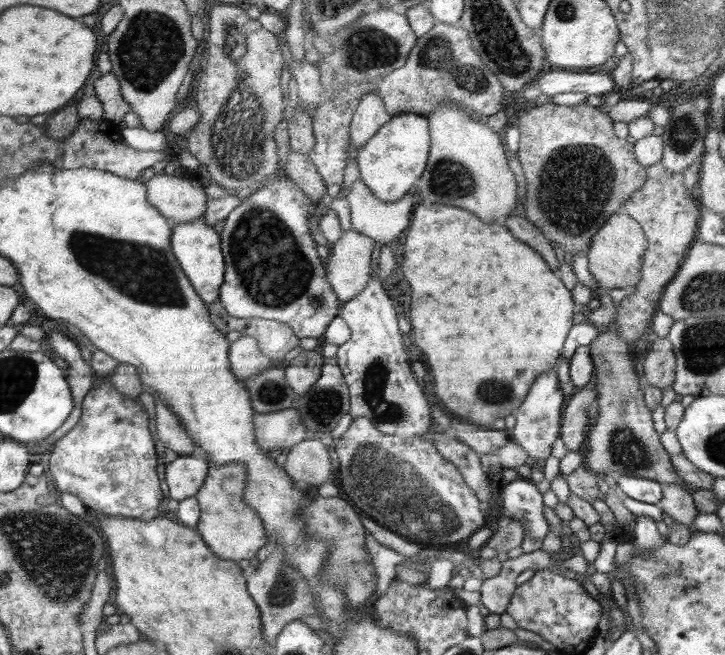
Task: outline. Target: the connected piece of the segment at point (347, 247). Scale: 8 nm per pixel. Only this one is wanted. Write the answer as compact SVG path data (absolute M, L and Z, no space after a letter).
M351 228L343 231L342 236L335 243L329 245L330 255L325 261L326 279L342 306L346 302L350 302L357 294L361 294L364 286L367 286L368 282L371 281L374 242L368 236L364 236L364 234Z

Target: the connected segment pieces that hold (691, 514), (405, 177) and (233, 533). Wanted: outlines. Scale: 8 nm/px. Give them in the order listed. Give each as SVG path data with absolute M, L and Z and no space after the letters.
M661 482L661 486L663 488L662 499L657 504L661 510L675 521L688 526L692 524L699 512L694 506L690 491L680 485L676 485L676 483Z
M400 113L380 129L360 149L354 151L358 162L360 181L378 201L397 202L413 192L417 181L426 171L430 151L429 122L426 116Z
M208 462L208 476L200 490L195 494L200 506L200 518L195 529L202 535L206 545L216 556L236 561L254 558L262 546L268 545L268 532L260 514L254 512L244 502L244 487L246 487L246 468L238 462L216 466Z

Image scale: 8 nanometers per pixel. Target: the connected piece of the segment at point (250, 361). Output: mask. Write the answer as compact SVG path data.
M241 336L229 343L231 371L240 379L248 379L260 374L270 366L267 357L258 346L255 338Z

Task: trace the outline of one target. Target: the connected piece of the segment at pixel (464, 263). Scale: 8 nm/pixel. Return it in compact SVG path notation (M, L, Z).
M432 204L430 208L423 205L416 205L413 209L413 215L406 238L404 238L404 250L406 250L406 266L404 274L408 278L408 284L412 288L412 308L410 308L410 324L414 330L414 342L416 346L426 354L428 364L432 368L432 374L438 384L442 384L446 390L438 390L442 386L435 386L434 394L438 400L442 400L444 408L449 408L451 415L458 416L463 420L475 424L481 428L491 428L496 419L504 419L524 402L528 391L536 377L544 371L557 368L559 357L562 353L565 340L577 321L574 315L574 300L572 293L568 291L557 272L552 271L547 262L540 254L536 254L530 246L524 242L516 240L504 226L492 222L484 224L480 218L470 214L468 210L460 210L454 206L444 206L444 204Z

